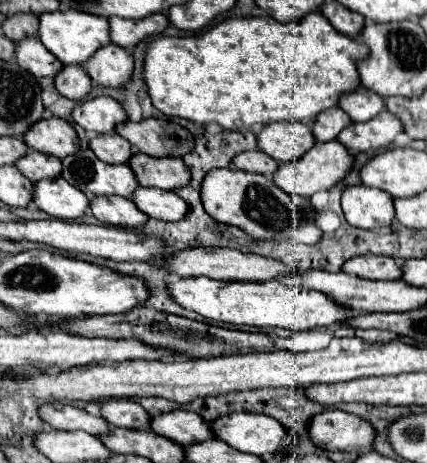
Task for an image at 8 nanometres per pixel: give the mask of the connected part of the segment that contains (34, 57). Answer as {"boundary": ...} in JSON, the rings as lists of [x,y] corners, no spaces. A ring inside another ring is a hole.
{"boundary":[[[34,37],[16,43],[16,61],[34,77],[56,77],[58,71],[62,71],[62,63],[58,63]]]}

